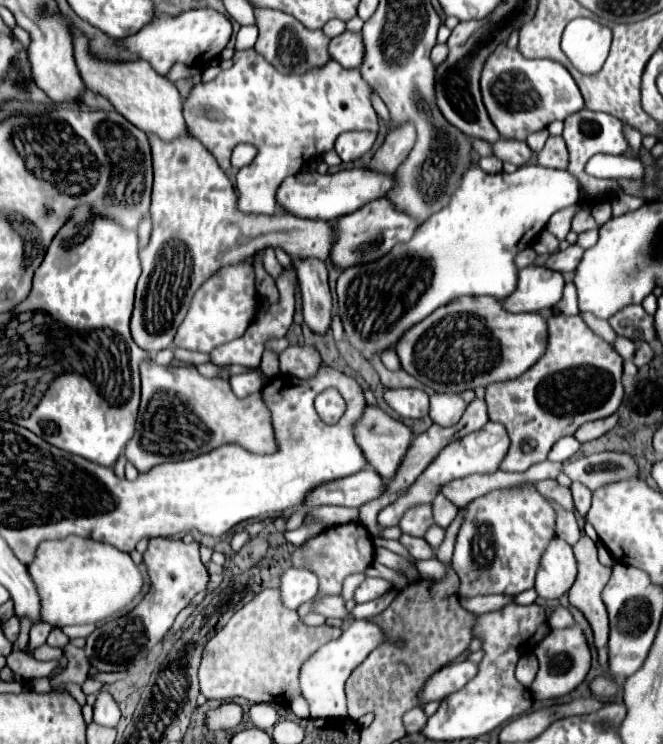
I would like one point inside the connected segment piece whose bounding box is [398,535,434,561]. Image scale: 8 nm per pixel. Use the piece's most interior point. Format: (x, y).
(417, 547)

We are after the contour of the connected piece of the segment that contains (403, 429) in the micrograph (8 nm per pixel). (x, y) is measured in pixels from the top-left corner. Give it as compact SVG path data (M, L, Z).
M368 405L362 419L360 419L360 423L356 425L356 441L362 447L368 463L376 471L380 471L384 481L390 481L396 475L396 471L398 471L398 467L400 467L402 459L404 459L404 453L408 451L408 447L412 443L412 431L402 421L392 419L382 409Z

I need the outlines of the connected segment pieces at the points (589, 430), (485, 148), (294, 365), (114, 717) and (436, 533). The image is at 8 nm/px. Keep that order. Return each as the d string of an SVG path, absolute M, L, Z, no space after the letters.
M615 413L605 419L585 423L578 428L574 437L576 437L580 443L597 439L610 431L618 423L618 420L619 417L617 413Z
M470 139L470 145L472 145L472 151L474 151L478 157L488 157L488 155L492 155L492 147L490 147L488 141Z
M294 345L280 355L280 373L294 375L298 379L308 379L316 375L320 363L322 363L322 357L316 351L316 347Z
M98 693L96 705L94 705L94 723L100 723L104 727L116 727L120 723L120 709L116 701L108 693Z
M432 525L432 527L426 531L424 539L426 539L432 547L438 547L438 545L442 543L442 539L444 539L444 529L438 527L438 525Z

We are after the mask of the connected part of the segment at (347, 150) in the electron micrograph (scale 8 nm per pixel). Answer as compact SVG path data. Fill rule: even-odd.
M348 131L336 139L334 149L336 149L338 157L344 163L348 163L348 161L362 157L366 151L370 151L374 139L376 139L376 133L372 133L372 131Z

